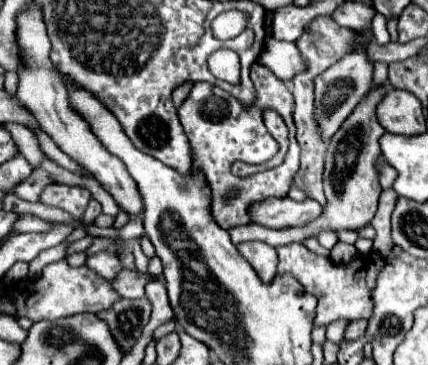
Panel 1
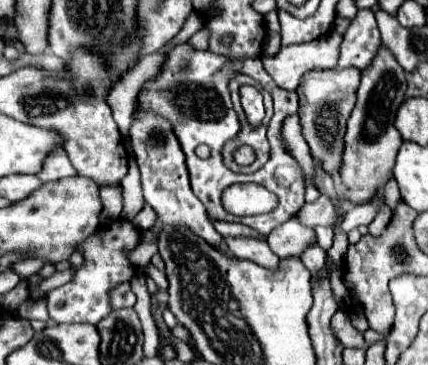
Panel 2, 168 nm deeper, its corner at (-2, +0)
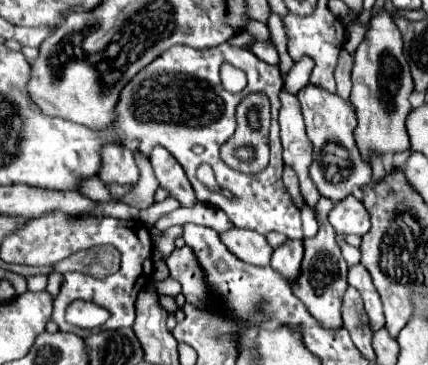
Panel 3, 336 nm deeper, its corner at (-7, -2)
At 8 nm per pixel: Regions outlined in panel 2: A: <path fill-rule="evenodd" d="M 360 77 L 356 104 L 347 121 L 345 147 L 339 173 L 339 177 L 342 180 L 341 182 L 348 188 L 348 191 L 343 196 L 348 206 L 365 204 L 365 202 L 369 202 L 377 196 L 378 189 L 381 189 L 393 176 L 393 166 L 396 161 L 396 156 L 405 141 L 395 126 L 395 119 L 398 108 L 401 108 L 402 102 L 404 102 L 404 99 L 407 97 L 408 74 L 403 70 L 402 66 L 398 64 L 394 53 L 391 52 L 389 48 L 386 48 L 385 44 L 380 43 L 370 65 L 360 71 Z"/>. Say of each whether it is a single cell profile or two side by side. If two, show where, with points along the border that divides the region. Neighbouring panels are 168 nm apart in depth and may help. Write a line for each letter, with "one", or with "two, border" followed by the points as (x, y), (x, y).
A: one

